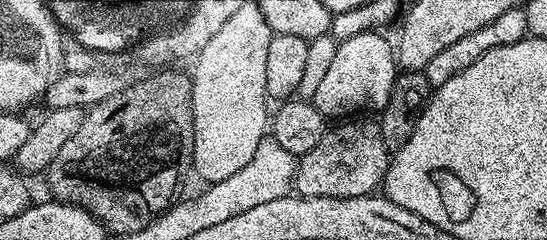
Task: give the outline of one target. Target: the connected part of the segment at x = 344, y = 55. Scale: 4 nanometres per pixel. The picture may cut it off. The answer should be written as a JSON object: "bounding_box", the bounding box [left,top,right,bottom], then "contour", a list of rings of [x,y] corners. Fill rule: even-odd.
{"bounding_box":[310,31,398,119],"contour":[[[380,31],[359,33],[337,44],[334,60],[330,62],[321,85],[310,98],[312,106],[324,118],[344,119],[349,115],[363,114],[360,113],[363,109],[379,111],[386,107],[398,76],[398,66],[393,42],[387,41],[384,35]]]}

